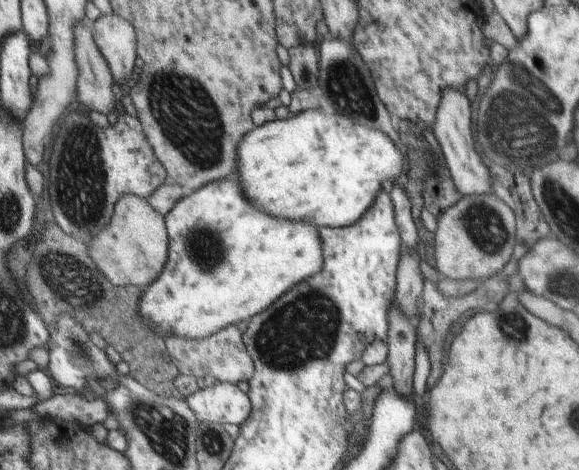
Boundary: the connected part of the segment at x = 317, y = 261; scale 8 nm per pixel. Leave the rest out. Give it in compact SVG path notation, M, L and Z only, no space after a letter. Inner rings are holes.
M237 176L227 179L219 179L219 181L213 181L213 183L207 183L203 187L199 187L192 192L187 192L185 197L181 197L173 206L171 211L164 214L166 220L166 227L168 231L168 239L170 246L168 247L168 261L164 269L161 270L159 277L156 278L153 287L147 287L143 291L143 295L139 295L139 301L137 301L137 311L141 321L152 329L155 335L160 338L169 337L169 335L177 335L179 339L207 339L211 335L215 335L217 331L227 327L228 325L235 325L243 321L243 319L249 319L253 317L255 313L263 311L269 303L273 303L279 295L283 295L283 291L287 291L289 287L293 287L295 283L307 279L309 275L317 273L321 269L321 263L323 263L323 255L321 255L321 241L319 241L319 235L317 235L318 227L311 225L304 221L291 221L290 219L279 219L279 217L267 217L265 211L249 205L247 199L243 199L243 189L241 189L241 181L237 179Z

